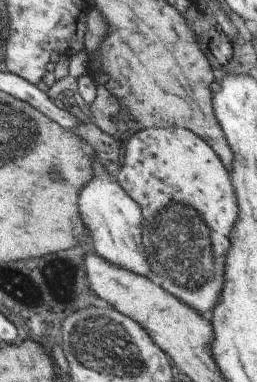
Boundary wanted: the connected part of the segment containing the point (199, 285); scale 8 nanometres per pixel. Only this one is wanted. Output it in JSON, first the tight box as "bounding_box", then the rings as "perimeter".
{"bounding_box":[117,127,238,320],"perimeter":[[[182,127],[145,128],[123,143],[122,155],[125,158],[117,174],[118,183],[140,205],[147,224],[142,232],[147,259],[153,270],[153,276],[148,278],[209,320],[222,290],[225,256],[231,245],[229,234],[238,216],[230,173],[203,138]]]}

